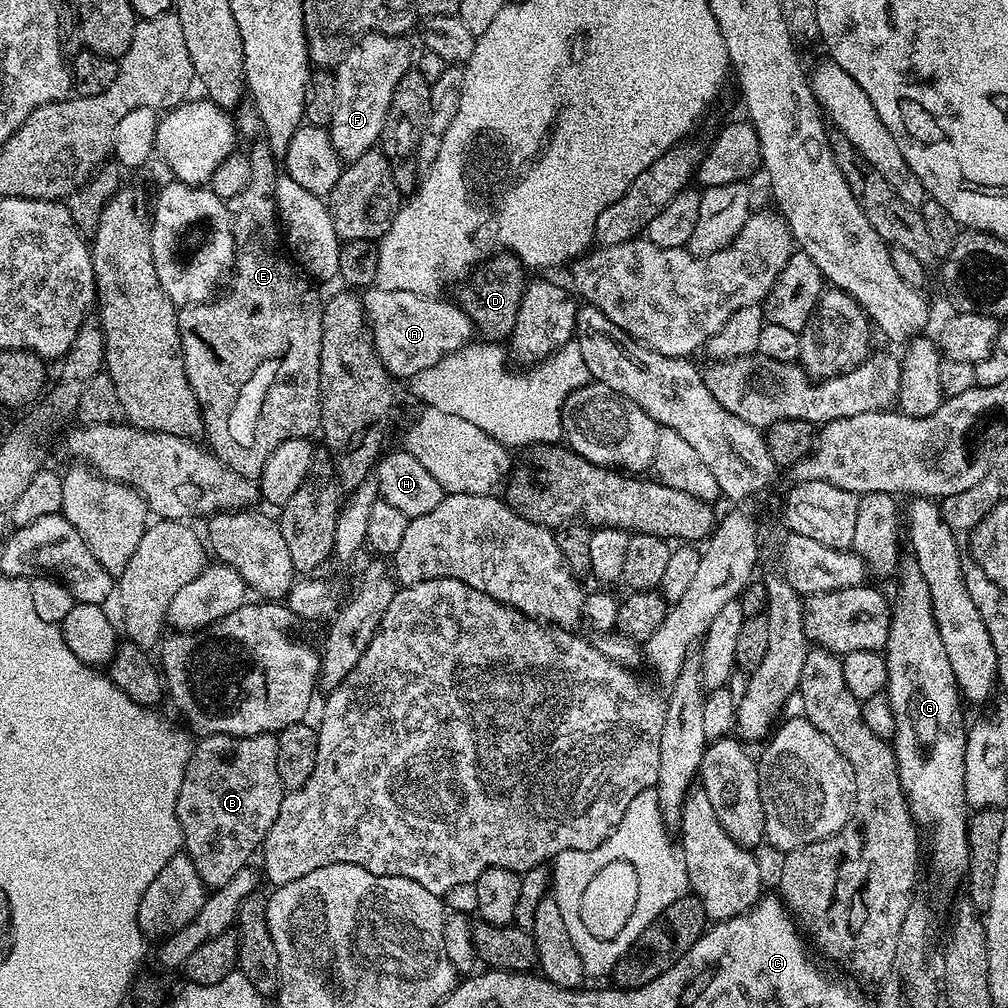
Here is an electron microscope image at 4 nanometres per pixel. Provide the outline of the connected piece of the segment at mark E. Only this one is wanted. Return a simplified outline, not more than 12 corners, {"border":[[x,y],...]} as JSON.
{"border":[[278,158],[226,201],[228,293],[176,314],[207,447],[262,474],[319,429],[322,296]]}

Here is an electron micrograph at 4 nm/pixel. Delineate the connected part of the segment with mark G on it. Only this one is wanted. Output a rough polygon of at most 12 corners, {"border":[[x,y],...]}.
{"border":[[912,558],[886,695],[898,774],[944,884],[968,870],[961,688]]}

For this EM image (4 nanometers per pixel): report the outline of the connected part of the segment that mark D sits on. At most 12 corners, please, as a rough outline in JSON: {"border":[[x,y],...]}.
{"border":[[511,254],[484,261],[458,297],[473,329],[507,341],[526,283]]}

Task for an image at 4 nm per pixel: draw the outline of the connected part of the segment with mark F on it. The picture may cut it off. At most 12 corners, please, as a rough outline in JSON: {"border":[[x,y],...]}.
{"border":[[367,32],[335,65],[341,161],[377,147],[414,56]]}

